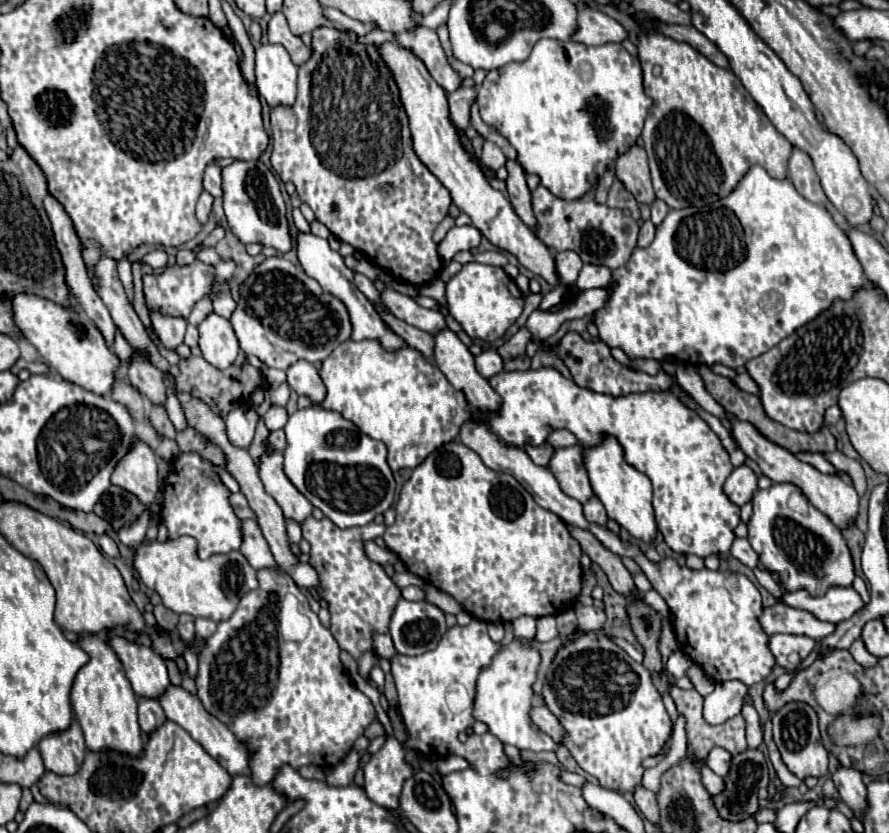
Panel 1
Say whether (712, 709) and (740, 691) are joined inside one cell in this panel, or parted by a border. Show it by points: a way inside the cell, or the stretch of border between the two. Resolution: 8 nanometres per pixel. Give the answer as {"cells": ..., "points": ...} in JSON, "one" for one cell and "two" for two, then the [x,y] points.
{"cells":"one","points":[[728,692]]}

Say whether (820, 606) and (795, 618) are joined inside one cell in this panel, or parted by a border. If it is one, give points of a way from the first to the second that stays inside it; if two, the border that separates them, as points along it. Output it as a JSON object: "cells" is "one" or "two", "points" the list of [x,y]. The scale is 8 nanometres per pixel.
{"cells":"two","points":[[782,602],[791,607],[805,609],[805,611],[813,613],[821,621],[835,624]]}

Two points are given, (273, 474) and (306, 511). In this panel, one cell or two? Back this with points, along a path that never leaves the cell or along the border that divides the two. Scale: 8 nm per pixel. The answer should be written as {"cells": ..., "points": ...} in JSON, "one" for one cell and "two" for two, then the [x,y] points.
{"cells":"one","points":[[289,490]]}

